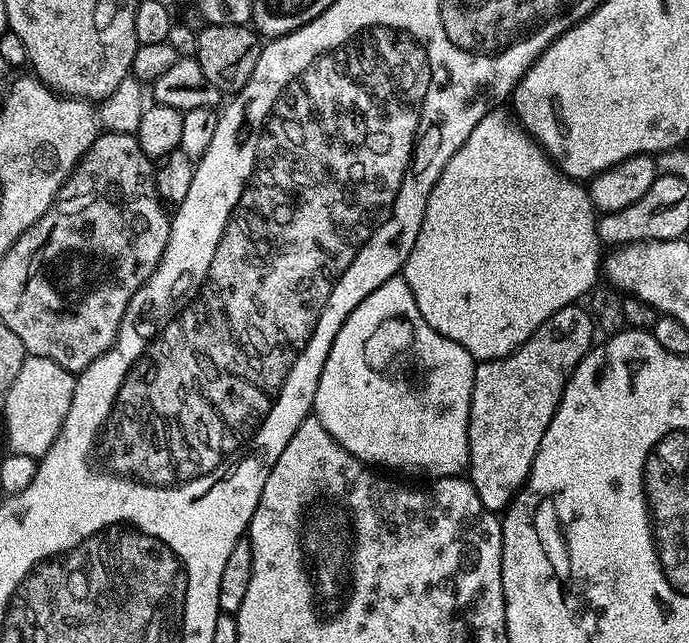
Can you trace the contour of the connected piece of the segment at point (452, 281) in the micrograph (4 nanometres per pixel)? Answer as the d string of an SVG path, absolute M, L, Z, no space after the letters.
M489 110L474 126L470 138L464 147L452 155L450 162L442 170L438 182L430 190L430 198L426 202L426 214L422 218L422 226L418 230L418 238L414 238L414 246L406 258L402 275L410 286L410 294L414 294L414 302L418 302L418 310L422 310L422 318L438 330L450 342L458 342L478 362L485 360L503 360L514 350L518 350L550 318L550 314L558 314L566 306L583 301L597 287L596 275L602 272L602 245L596 233L598 210L592 204L589 189L583 183L569 179L564 175L544 151L517 123L500 113L500 110Z

